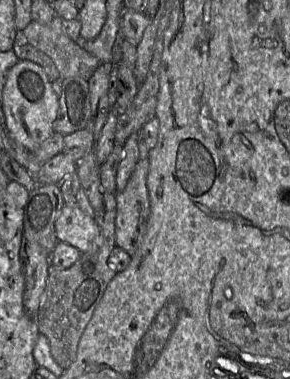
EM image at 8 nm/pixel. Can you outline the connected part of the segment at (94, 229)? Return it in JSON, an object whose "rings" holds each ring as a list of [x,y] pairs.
{"rings":[[[64,205],[56,220],[55,231],[59,242],[70,244],[81,253],[91,252],[97,246],[99,227],[93,217],[85,214],[77,205]]]}

